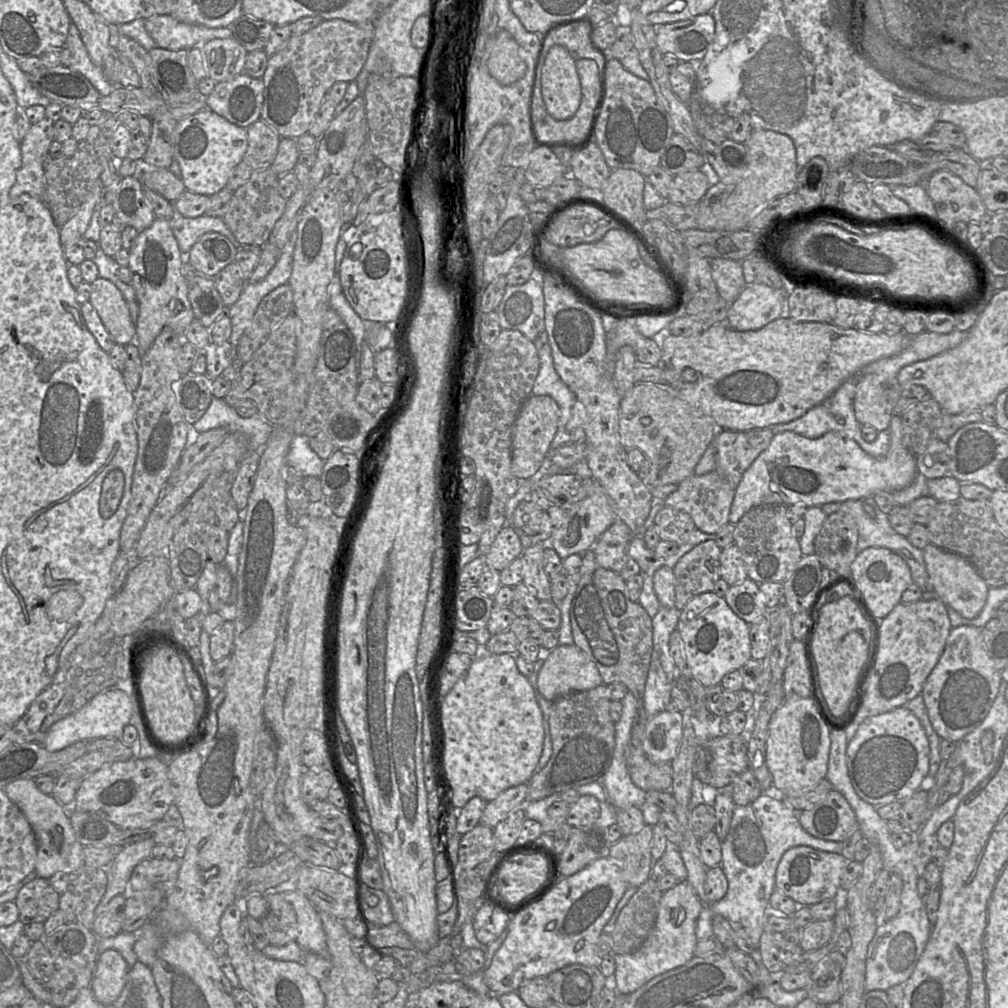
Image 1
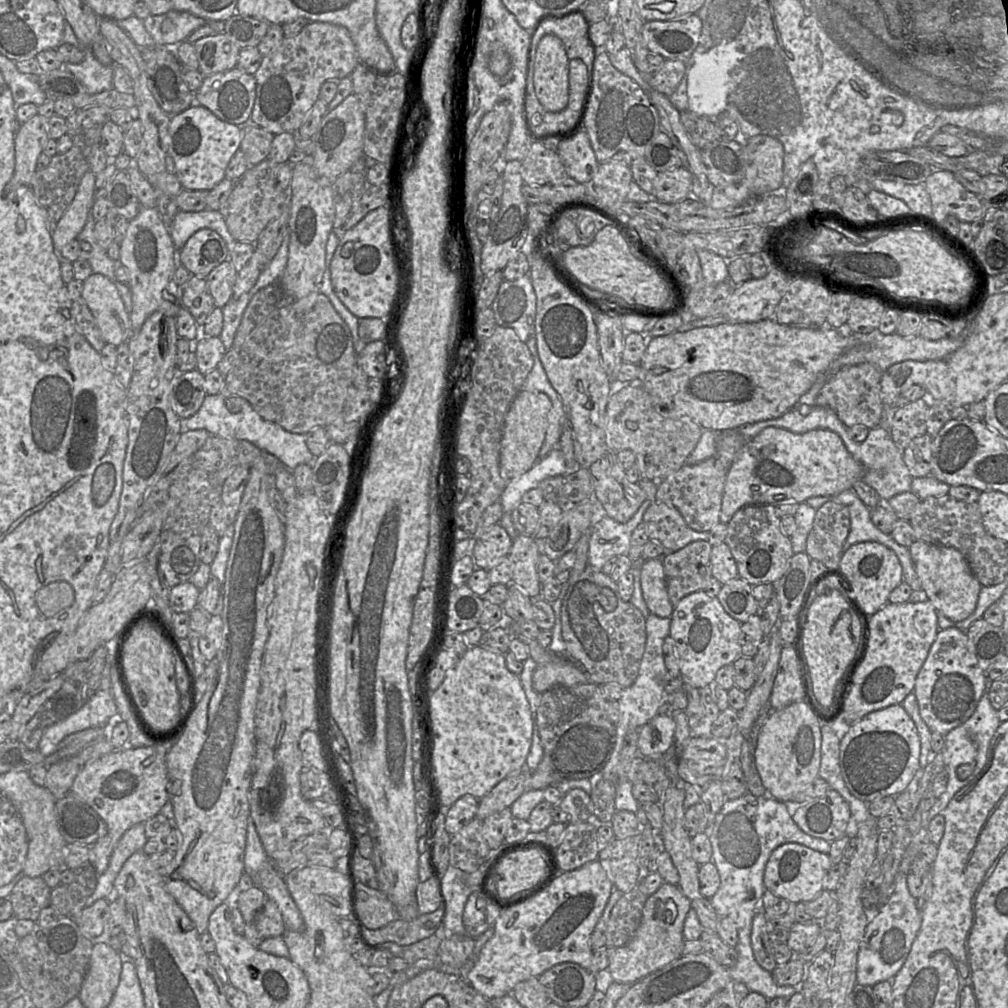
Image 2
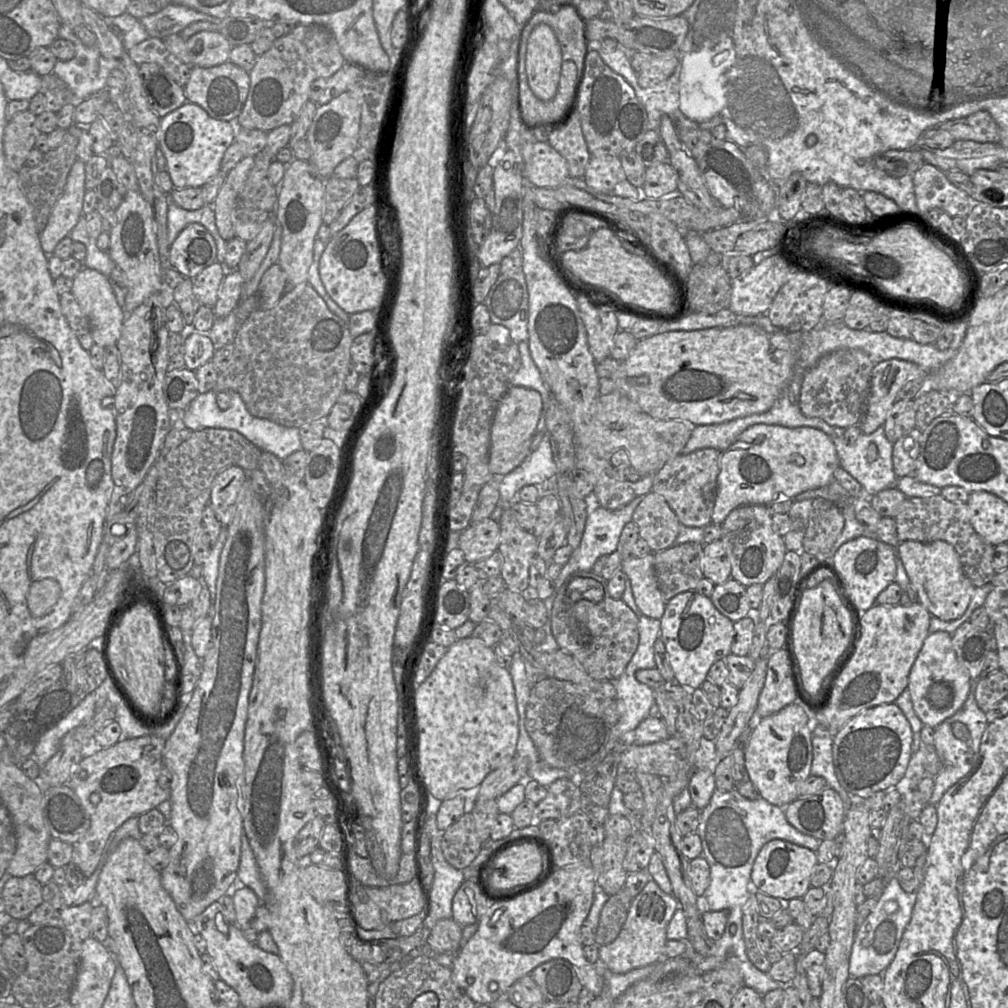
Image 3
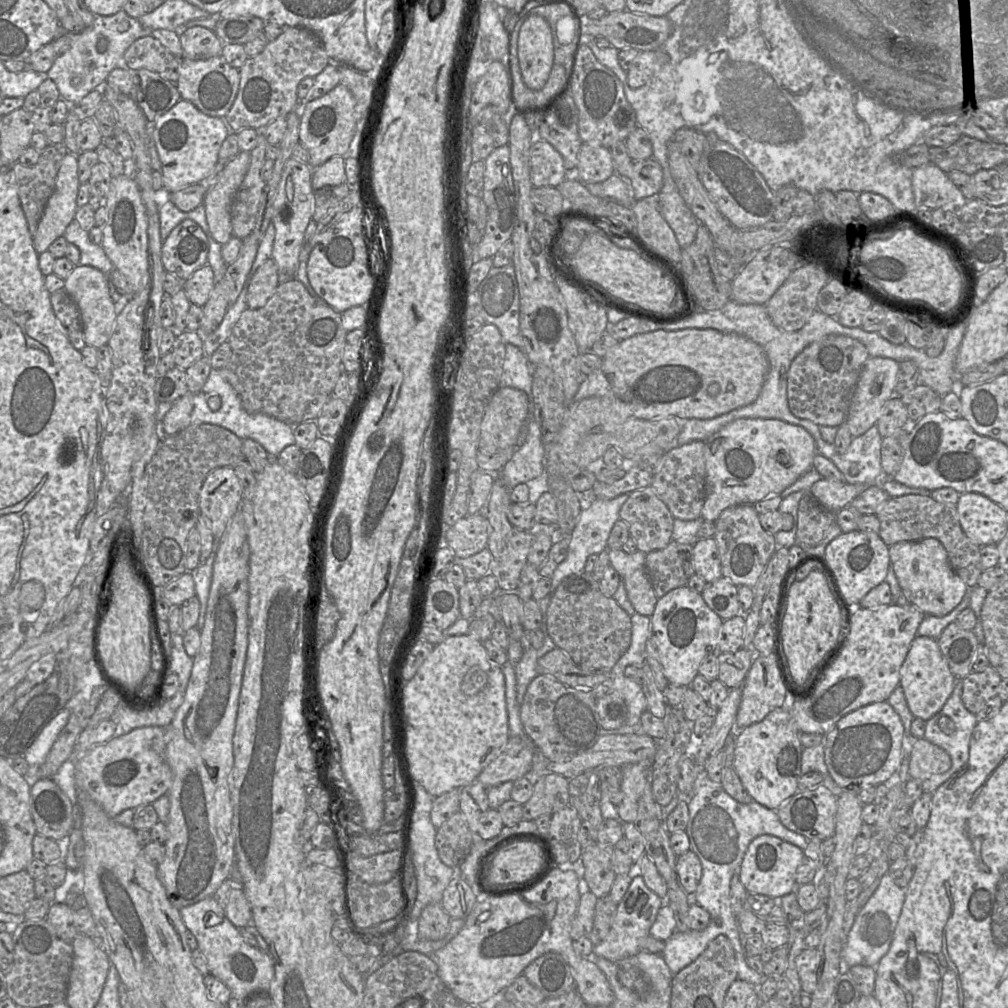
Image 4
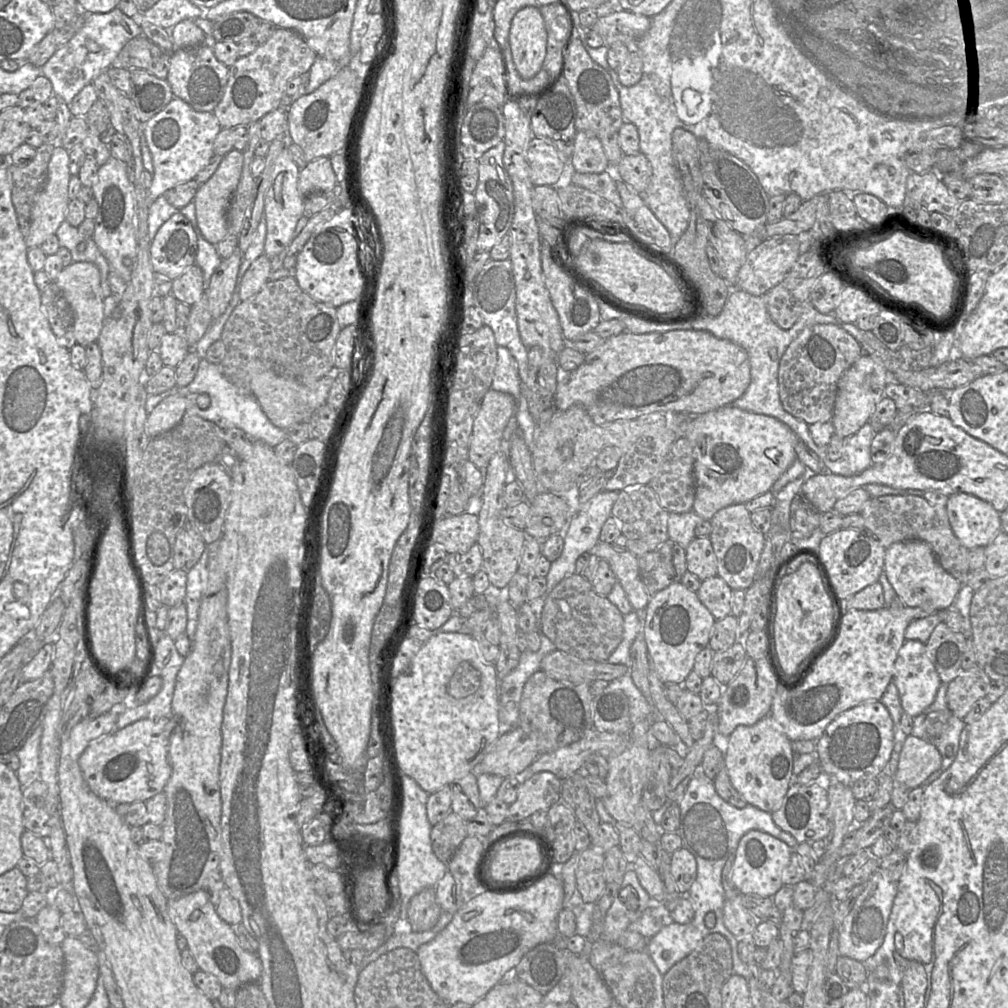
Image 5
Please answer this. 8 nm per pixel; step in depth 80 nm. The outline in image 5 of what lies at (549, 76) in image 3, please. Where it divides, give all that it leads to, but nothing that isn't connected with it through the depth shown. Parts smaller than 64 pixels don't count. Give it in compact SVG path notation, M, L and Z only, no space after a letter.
M526 6L515 13L508 41L520 76L525 80L534 78L542 69L547 50L547 32L538 8Z

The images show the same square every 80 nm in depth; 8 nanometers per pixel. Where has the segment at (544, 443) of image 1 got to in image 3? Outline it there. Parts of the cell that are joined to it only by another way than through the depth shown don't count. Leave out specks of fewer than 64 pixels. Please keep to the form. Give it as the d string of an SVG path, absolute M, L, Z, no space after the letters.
M515 385L502 397L495 410L490 430L489 468L494 477L502 477L512 472L530 455L531 443L544 405L538 391Z

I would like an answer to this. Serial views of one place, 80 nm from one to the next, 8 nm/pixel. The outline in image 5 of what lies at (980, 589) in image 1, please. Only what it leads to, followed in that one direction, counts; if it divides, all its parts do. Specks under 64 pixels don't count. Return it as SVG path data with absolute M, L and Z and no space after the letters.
M920 540L897 542L886 548L883 573L896 595L909 607L919 607L927 612L950 608L962 584L937 561L929 544Z

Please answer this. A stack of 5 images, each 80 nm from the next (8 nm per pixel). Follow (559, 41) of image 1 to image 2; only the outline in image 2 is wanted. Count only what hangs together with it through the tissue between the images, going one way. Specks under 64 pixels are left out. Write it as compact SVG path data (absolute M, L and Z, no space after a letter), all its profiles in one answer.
M580 11L572 12L562 17L544 18L531 32L532 40L529 51L525 103L530 103L533 93L535 93L533 85L533 63L538 43L547 34L558 37L564 44L567 57L570 60L579 59L583 61L588 68L589 75L591 74L597 49L588 39L587 26L584 16Z

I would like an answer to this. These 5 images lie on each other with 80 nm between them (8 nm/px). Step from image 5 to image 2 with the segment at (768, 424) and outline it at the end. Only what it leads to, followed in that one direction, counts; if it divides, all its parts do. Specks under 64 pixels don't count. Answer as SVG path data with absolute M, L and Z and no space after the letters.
M767 427L742 447L728 469L720 523L727 524L738 510L747 505L805 503L812 497L839 494L850 490L862 475L863 467L835 432L814 429L798 434L783 428Z

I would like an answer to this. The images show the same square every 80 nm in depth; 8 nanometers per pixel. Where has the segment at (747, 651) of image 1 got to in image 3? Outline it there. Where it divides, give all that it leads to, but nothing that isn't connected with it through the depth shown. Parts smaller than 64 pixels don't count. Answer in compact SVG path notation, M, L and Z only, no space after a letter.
M696 591L682 592L668 602L660 618L660 639L664 642L674 672L674 682L687 689L700 688L712 664L731 654L733 621L720 613L710 597Z

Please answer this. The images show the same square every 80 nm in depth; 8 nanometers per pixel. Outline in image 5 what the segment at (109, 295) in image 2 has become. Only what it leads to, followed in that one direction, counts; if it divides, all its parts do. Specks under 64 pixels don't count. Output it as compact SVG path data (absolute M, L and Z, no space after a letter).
M73 262L64 267L55 279L55 283L73 312L74 335L77 344L85 346L96 342L106 321L98 267L91 262Z

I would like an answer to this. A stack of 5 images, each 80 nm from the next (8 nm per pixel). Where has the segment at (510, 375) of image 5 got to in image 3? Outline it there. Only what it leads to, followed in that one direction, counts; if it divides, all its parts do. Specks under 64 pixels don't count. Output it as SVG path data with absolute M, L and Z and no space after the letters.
M519 342L518 348L521 357L521 367L512 379L512 386L515 385L536 390L541 394L545 405L548 404L548 400L553 395L531 357L529 342Z

